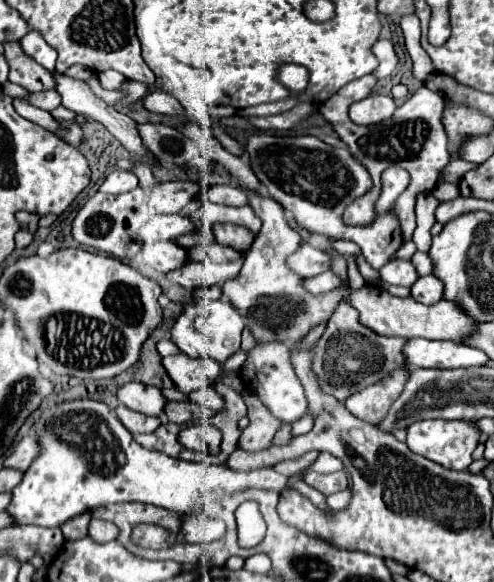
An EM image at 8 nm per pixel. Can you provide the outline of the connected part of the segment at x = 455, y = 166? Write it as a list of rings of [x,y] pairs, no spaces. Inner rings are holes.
[[[454,156],[454,158],[446,164],[446,168],[442,170],[440,180],[442,180],[442,182],[454,182],[454,184],[458,184],[460,178],[464,176],[464,172],[470,172],[470,168],[478,168],[478,164],[468,164],[466,160]]]

